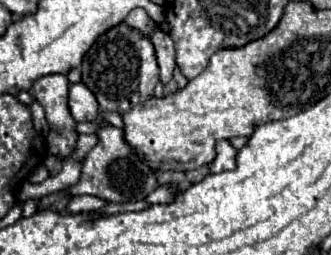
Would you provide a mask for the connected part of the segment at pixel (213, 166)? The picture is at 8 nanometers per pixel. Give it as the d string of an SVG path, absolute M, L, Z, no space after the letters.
M226 140L216 142L216 158L208 164L210 172L224 172L236 168L236 148L232 148Z

